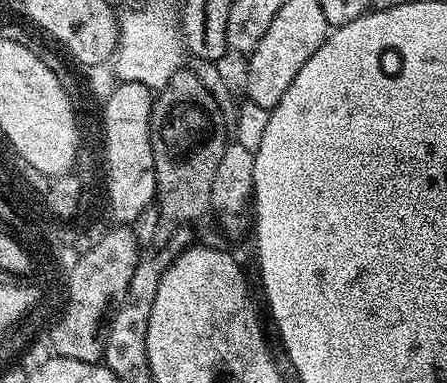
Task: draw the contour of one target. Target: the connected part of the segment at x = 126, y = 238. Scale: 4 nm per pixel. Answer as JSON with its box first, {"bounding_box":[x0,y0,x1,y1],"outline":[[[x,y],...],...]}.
{"bounding_box":[49,225,143,363],"outline":[[[119,225],[113,235],[109,235],[109,239],[101,243],[101,247],[97,247],[97,251],[89,251],[89,255],[81,259],[80,266],[73,275],[73,282],[67,285],[69,300],[65,303],[65,312],[58,317],[57,324],[49,335],[53,342],[52,350],[56,354],[88,363],[104,360],[103,328],[110,318],[110,312],[125,298],[127,285],[131,285],[131,273],[135,273],[137,260],[143,255],[140,249],[142,250],[136,230],[129,225]]]}

